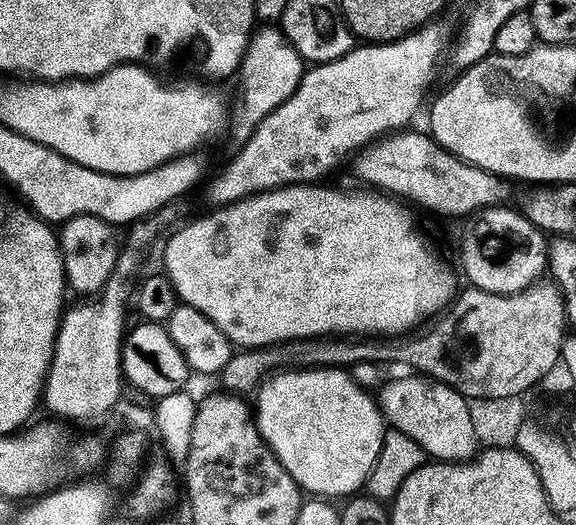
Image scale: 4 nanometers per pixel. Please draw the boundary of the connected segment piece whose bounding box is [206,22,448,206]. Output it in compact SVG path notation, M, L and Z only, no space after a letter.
M429 22L424 26L416 29L412 33L408 33L401 39L389 40L385 42L366 42L355 45L346 54L334 58L325 64L312 64L305 71L301 78L301 84L290 98L286 98L277 109L266 118L262 119L257 128L251 129L248 141L240 148L240 153L229 162L228 166L209 184L206 196L212 206L232 204L235 200L244 200L247 196L255 196L258 192L268 192L271 188L284 188L287 184L314 184L323 181L323 176L328 176L340 163L351 161L356 153L371 144L372 141L380 139L382 136L388 135L390 132L399 132L407 129L408 124L416 116L416 111L420 108L420 103L424 100L424 95L428 92L428 87L436 80L436 71L440 68L440 62L444 56L446 46L448 44L448 36L445 30L435 22Z

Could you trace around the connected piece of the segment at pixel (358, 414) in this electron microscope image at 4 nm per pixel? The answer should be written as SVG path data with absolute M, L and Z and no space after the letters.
M293 367L291 370L280 370L267 377L255 389L254 398L254 419L256 428L260 432L261 438L268 444L268 449L286 466L286 470L294 478L294 482L299 484L305 493L311 494L316 498L336 498L332 496L349 497L361 491L368 483L368 475L372 472L372 467L376 464L378 454L384 445L384 434L386 431L386 421L380 414L377 401L367 396L365 389L352 379L351 375L343 367Z

